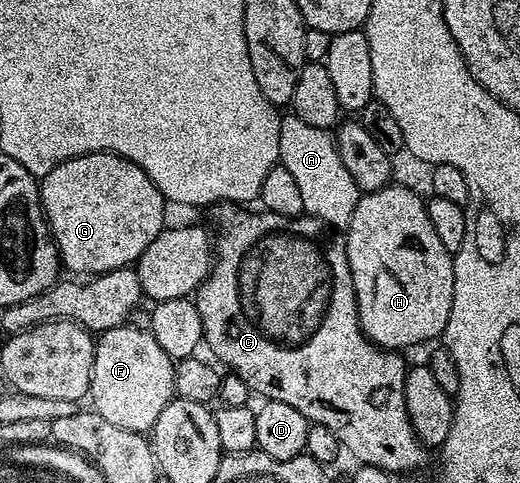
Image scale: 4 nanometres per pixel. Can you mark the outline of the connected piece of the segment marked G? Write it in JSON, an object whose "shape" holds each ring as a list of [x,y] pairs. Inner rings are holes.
{"shape":[[[82,154],[76,158],[65,160],[61,164],[57,164],[53,168],[53,172],[49,172],[39,182],[39,203],[43,205],[43,216],[47,219],[47,225],[51,227],[51,234],[55,238],[55,244],[59,247],[59,256],[64,267],[67,266],[72,270],[75,276],[98,276],[108,274],[111,270],[122,270],[130,267],[132,264],[138,263],[142,254],[149,248],[149,244],[153,244],[153,240],[165,228],[163,222],[163,206],[165,207],[165,199],[163,193],[160,192],[153,184],[153,180],[149,180],[149,176],[145,176],[145,172],[141,168],[137,168],[137,164],[133,164],[129,160],[125,160],[120,154]]]}

